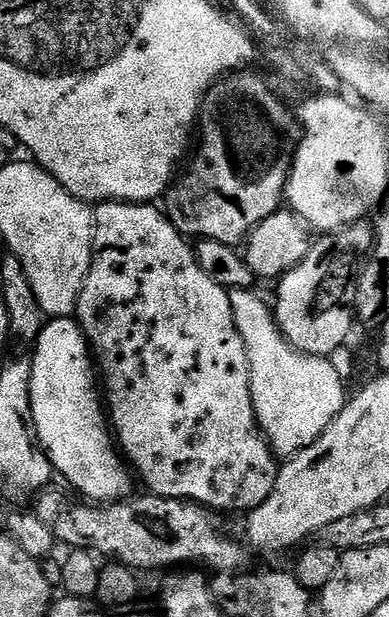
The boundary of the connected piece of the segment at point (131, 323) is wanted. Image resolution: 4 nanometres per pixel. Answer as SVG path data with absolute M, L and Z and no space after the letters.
M106 200L94 208L94 231L92 234L92 265L86 282L76 301L75 319L88 340L89 349L102 381L102 392L106 397L106 412L110 417L110 428L118 441L118 448L134 469L135 475L144 479L144 484L153 496L165 496L175 500L193 500L196 504L220 512L247 514L262 506L274 490L274 482L280 473L280 464L269 443L260 431L252 401L252 375L248 351L242 342L242 334L234 322L234 310L230 306L229 289L218 286L206 270L196 261L193 245L172 225L171 220L155 203L130 204L122 200Z

